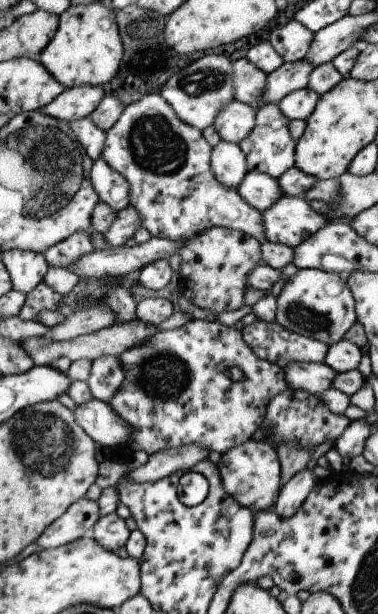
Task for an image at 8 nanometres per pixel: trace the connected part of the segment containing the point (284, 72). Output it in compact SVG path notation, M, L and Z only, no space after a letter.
M304 58L282 65L270 72L262 93L263 104L278 103L286 94L307 87L309 73L314 69Z

